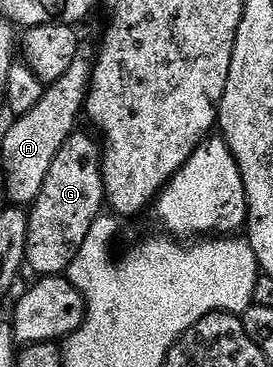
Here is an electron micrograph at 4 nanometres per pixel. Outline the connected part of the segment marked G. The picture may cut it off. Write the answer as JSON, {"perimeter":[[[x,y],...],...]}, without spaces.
{"perimeter":[[[75,131],[56,151],[52,167],[48,167],[48,179],[40,187],[40,195],[29,206],[30,222],[26,239],[28,269],[34,275],[62,275],[69,270],[75,255],[80,251],[92,223],[104,205],[100,145],[86,133]]]}

